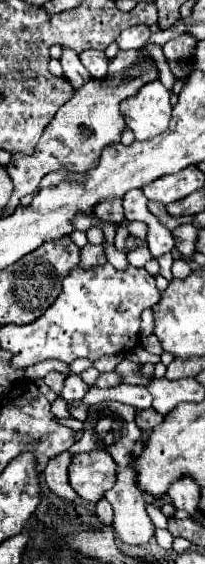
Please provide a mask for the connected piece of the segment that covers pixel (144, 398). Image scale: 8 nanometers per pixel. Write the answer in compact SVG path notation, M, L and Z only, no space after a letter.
M116 385L116 387L110 387L110 389L90 387L90 391L82 399L82 403L88 403L88 405L102 403L102 401L118 401L118 403L132 405L136 409L148 409L152 405L152 395L146 391L146 387Z

